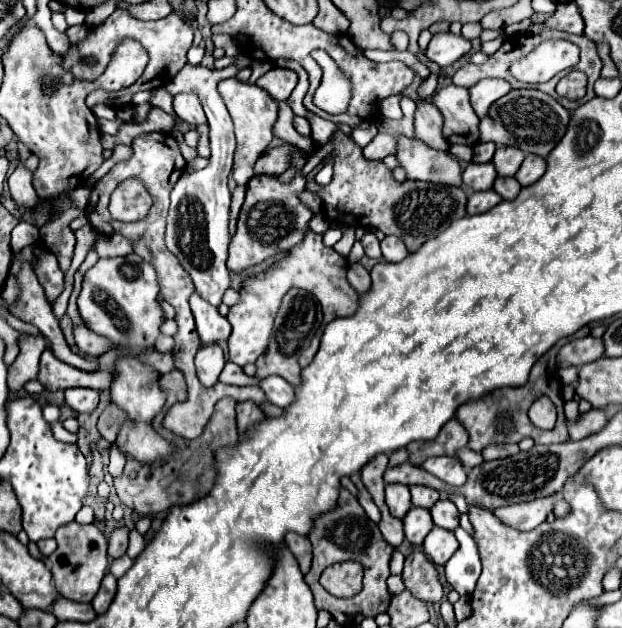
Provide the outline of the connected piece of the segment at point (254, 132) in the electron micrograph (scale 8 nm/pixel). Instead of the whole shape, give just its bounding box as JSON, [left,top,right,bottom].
[218,78,278,182]

